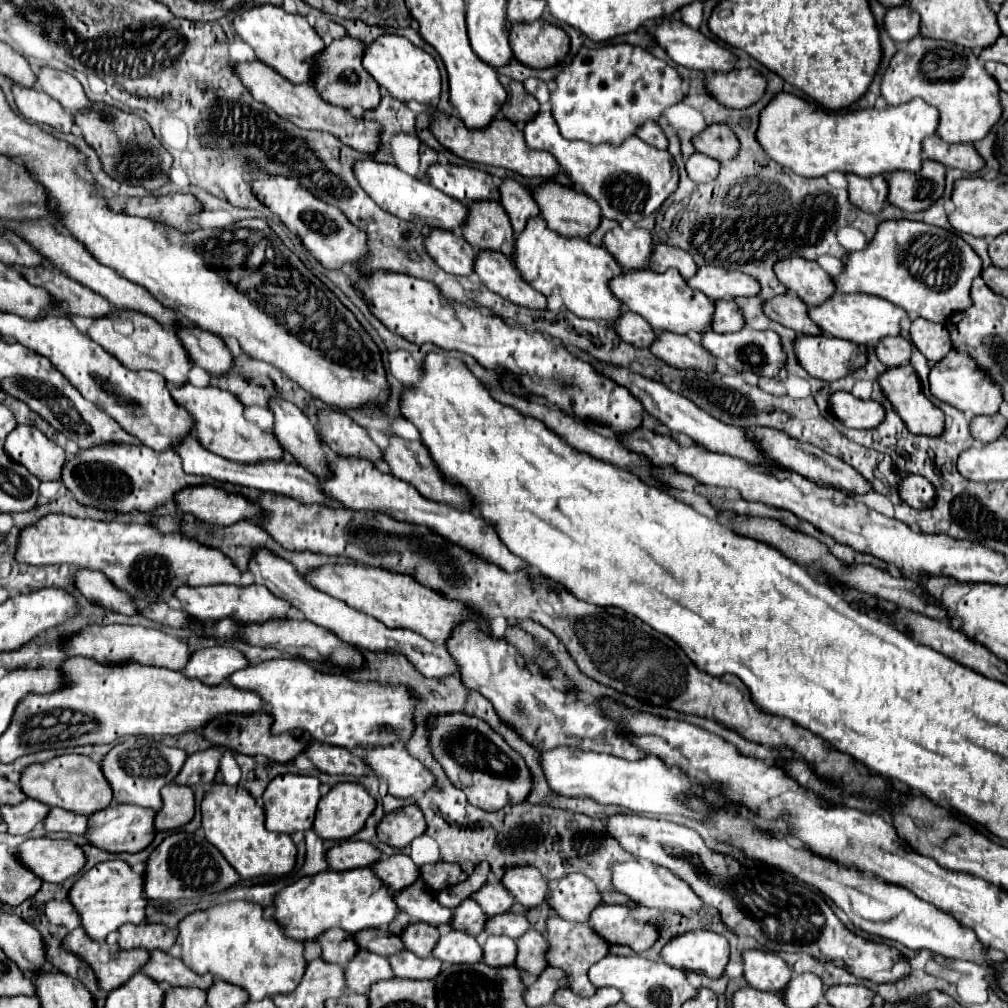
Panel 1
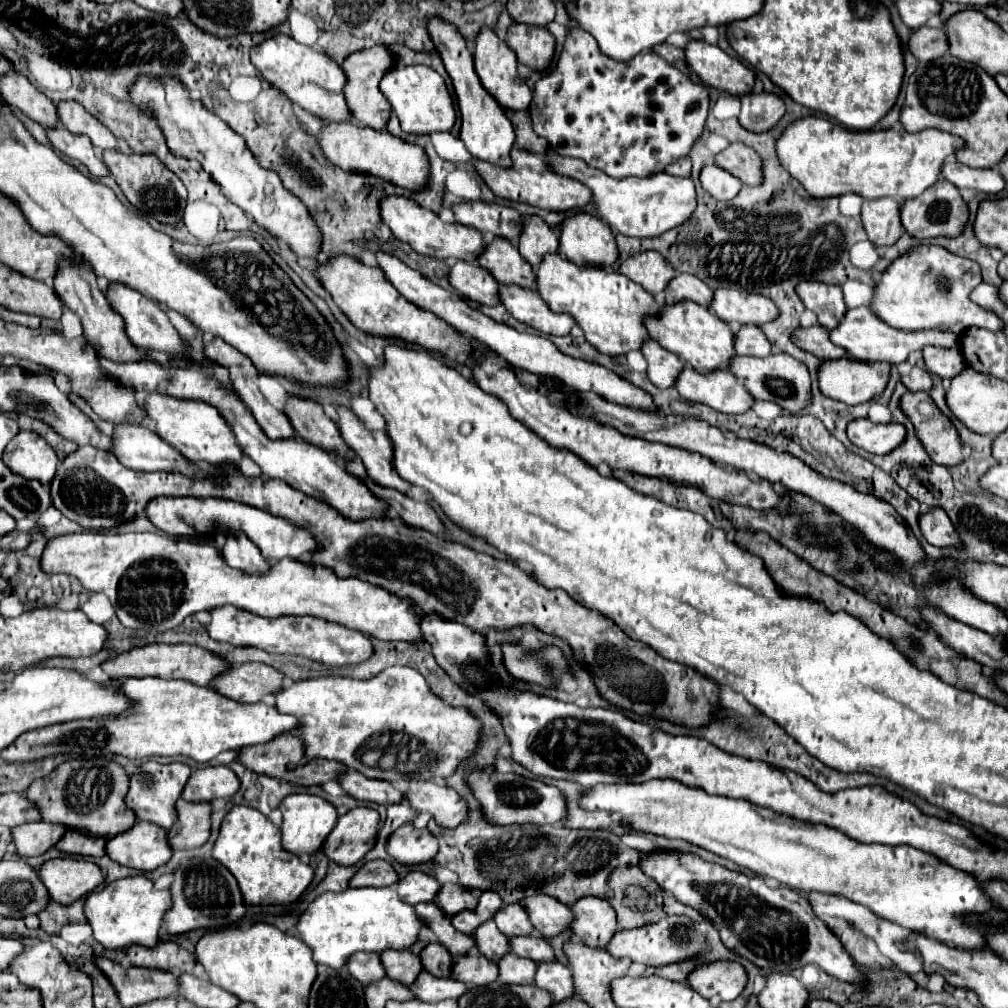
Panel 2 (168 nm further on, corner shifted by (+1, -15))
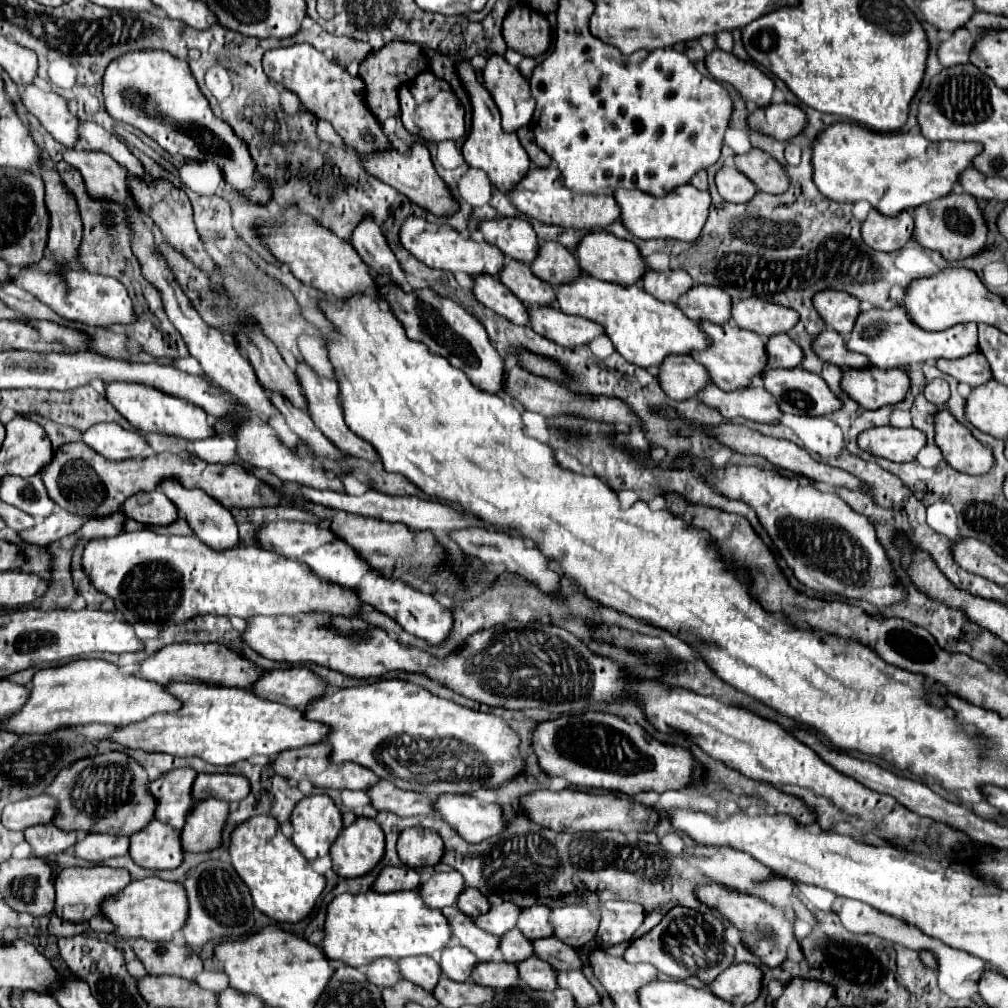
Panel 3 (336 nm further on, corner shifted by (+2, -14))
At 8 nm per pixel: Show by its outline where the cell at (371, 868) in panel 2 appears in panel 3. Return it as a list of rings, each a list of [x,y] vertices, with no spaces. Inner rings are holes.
[[[389,866],[383,868],[379,878],[375,880],[375,890],[377,892],[399,892],[399,890],[417,890],[421,886],[421,876],[417,870],[409,866]]]

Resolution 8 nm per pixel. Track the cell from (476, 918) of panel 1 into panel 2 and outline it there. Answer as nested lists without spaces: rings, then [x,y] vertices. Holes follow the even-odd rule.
[[[488,919],[488,923],[482,923],[482,927],[476,927],[476,931],[472,933],[476,935],[476,947],[478,951],[492,959],[496,963],[496,959],[500,959],[504,953],[508,953],[508,937],[504,937],[496,923],[492,919]]]

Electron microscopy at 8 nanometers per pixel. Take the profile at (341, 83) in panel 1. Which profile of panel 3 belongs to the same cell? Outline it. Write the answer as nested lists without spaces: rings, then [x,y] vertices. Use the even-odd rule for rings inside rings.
[[[391,42],[363,60],[359,76],[367,86],[367,106],[379,118],[379,122],[385,122],[389,116],[399,114],[399,86],[403,86],[403,82],[409,82],[423,70],[429,70],[427,56],[415,42]]]

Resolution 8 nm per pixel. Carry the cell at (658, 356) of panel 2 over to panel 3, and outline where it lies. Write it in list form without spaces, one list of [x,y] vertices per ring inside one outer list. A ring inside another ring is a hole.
[[[671,356],[659,368],[659,380],[665,394],[677,402],[697,398],[699,390],[711,384],[705,366],[691,356]]]

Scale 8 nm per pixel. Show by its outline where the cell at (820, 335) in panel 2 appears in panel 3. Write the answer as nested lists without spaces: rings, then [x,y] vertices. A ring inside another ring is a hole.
[[[823,330],[815,338],[813,348],[819,354],[819,358],[837,364],[843,370],[849,370],[849,368],[863,370],[863,368],[869,368],[871,366],[871,362],[867,362],[867,356],[847,350],[843,336],[839,332],[835,332],[835,330]]]

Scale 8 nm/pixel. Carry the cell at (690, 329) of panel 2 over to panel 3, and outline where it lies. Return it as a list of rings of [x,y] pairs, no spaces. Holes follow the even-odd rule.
[[[701,322],[703,330],[711,338],[713,346],[709,350],[703,350],[701,354],[693,354],[697,362],[701,362],[709,374],[715,386],[721,390],[741,390],[751,386],[751,380],[755,376],[761,376],[763,370],[767,370],[767,350],[765,350],[765,338],[759,338],[759,334],[741,330],[733,322],[727,324],[711,324],[711,322]]]

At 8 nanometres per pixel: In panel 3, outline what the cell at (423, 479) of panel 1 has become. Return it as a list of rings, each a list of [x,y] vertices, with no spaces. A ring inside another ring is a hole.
[[[297,362],[297,368],[295,368],[295,374],[299,378],[299,384],[301,384],[301,390],[303,390],[303,396],[307,400],[307,412],[311,416],[311,420],[315,422],[315,426],[341,450],[341,452],[347,452],[347,454],[353,454],[353,456],[359,456],[359,458],[365,458],[365,460],[377,460],[377,452],[375,448],[365,442],[363,438],[359,438],[357,434],[353,434],[349,430],[349,426],[345,424],[343,420],[343,410],[341,410],[341,402],[339,402],[339,386],[329,380],[329,378],[321,378],[311,366],[303,364],[303,362]]]

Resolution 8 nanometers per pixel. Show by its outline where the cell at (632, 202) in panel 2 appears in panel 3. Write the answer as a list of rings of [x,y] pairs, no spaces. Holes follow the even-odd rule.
[[[691,184],[679,186],[677,190],[665,194],[663,198],[653,198],[641,190],[617,190],[615,200],[621,206],[621,222],[637,238],[663,238],[663,240],[683,240],[695,242],[709,218],[711,194],[701,192]]]

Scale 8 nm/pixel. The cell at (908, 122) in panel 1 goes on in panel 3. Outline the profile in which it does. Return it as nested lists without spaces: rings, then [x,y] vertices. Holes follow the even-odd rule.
[[[837,122],[825,128],[819,134],[819,140],[813,142],[813,182],[819,192],[835,202],[857,202],[867,200],[875,210],[885,216],[897,216],[899,212],[913,210],[921,204],[947,196],[959,180],[959,174],[967,170],[973,158],[983,150],[983,144],[977,142],[931,142],[918,132],[902,132],[902,128],[893,132],[875,132],[861,124]]]

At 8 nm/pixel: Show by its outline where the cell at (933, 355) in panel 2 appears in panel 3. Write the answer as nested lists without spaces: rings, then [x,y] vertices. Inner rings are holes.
[[[981,352],[957,358],[957,360],[939,360],[937,368],[943,374],[953,376],[957,382],[965,382],[971,388],[977,388],[979,384],[985,384],[987,380],[993,378],[991,368]]]

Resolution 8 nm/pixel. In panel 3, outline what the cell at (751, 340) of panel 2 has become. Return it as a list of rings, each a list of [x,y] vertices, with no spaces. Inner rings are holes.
[[[777,334],[767,342],[769,368],[797,368],[803,362],[801,348],[787,336]]]

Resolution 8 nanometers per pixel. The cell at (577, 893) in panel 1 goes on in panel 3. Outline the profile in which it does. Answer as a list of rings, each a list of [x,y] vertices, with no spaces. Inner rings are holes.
[[[607,902],[601,918],[597,942],[605,948],[629,942],[645,920],[645,908],[639,902]]]

